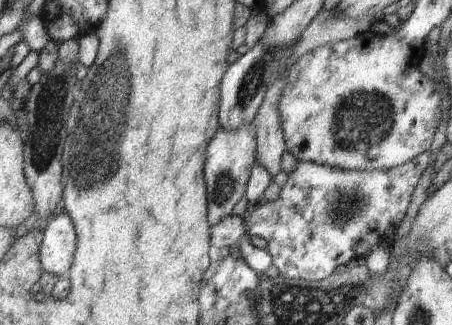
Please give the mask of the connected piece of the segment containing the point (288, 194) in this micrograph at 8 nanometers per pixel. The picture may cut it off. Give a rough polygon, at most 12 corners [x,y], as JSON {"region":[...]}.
{"region":[[436,157],[297,161],[244,220],[279,276],[319,281],[397,237]]}

